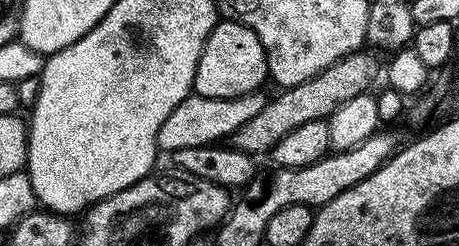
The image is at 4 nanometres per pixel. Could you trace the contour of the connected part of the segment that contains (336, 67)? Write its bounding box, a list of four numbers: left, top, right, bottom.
[230,48,382,155]

